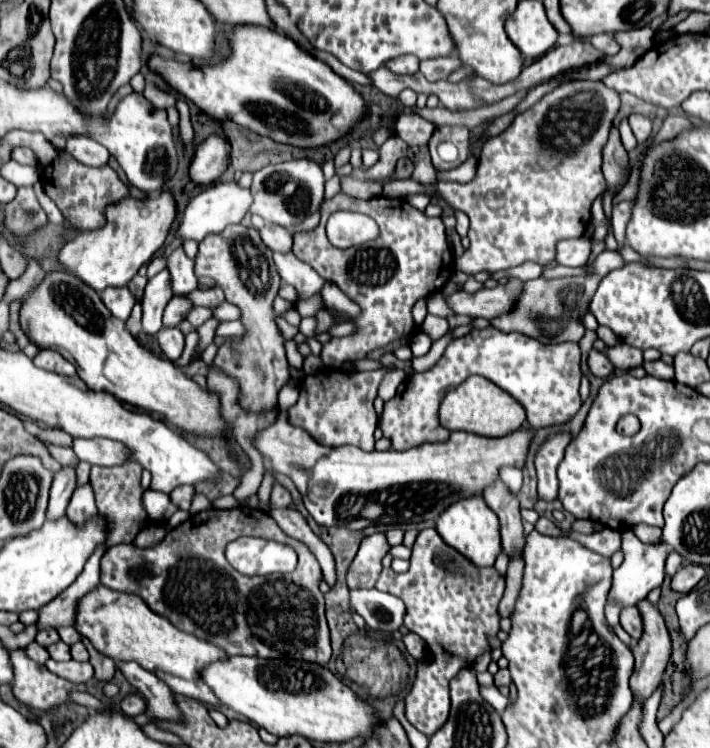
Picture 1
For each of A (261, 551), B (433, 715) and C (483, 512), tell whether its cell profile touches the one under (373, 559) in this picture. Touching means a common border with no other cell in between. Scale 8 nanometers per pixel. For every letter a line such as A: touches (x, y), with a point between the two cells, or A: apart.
A: apart
B: touches (377, 577)
C: apart

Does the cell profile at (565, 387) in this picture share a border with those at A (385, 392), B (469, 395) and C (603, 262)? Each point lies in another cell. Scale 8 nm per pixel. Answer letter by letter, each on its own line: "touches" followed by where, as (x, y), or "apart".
A: touches (397, 389)
B: touches (488, 380)
C: touches (531, 336)

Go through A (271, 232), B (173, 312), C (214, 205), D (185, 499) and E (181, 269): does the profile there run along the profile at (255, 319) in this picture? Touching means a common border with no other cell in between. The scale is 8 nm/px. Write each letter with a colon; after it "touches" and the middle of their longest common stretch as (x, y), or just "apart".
A: touches (264, 242)
B: apart
C: touches (219, 232)
D: apart
E: touches (194, 269)

